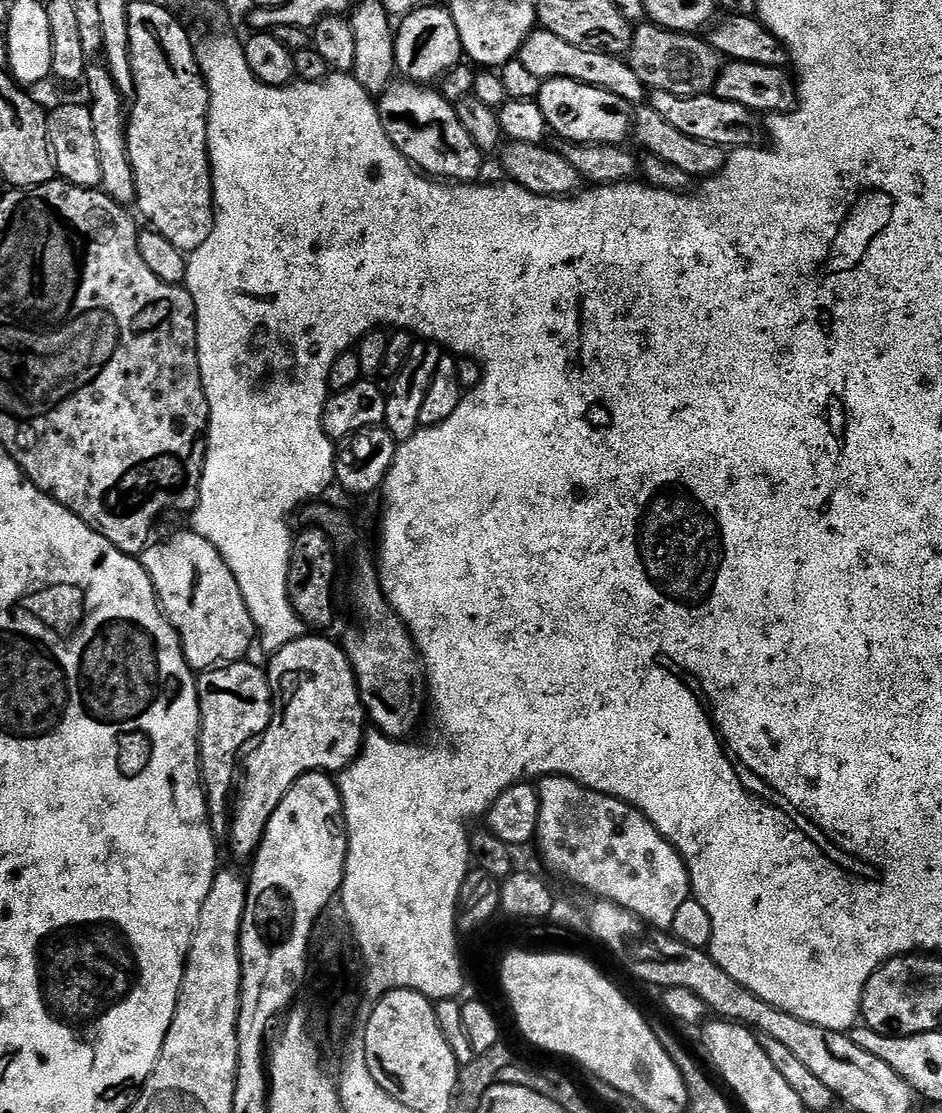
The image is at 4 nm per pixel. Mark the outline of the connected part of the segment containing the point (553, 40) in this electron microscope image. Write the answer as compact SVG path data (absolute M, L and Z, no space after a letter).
M543 30L529 32L518 51L522 66L526 66L526 70L530 70L530 74L534 74L537 81L570 78L606 90L625 102L638 99L640 92L642 93L642 85L634 70L621 57L619 60L616 56L607 55L610 54L604 50L596 51L571 45Z

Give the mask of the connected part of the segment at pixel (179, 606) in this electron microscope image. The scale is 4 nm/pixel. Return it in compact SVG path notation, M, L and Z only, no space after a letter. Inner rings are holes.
M191 530L176 532L166 537L161 544L149 543L142 553L142 563L159 607L180 637L180 653L189 669L207 670L231 664L243 657L240 655L248 648L248 628L250 632L244 601L232 580L232 572L225 566L224 559L214 550L214 546L206 542L206 538Z

